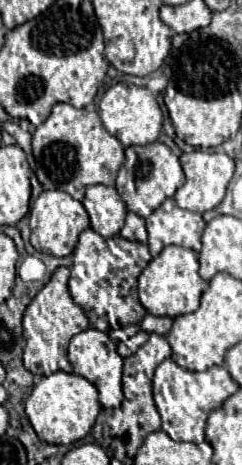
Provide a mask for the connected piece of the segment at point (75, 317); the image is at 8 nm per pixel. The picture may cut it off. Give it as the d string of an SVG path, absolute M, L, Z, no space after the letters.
M61 266L57 272L51 276L51 280L37 292L37 296L31 300L31 304L25 310L23 316L23 338L25 338L25 354L23 362L25 368L33 374L53 374L57 370L72 373L73 368L70 362L67 362L67 346L69 340L87 330L89 322L83 310L73 302L69 290L67 290L67 280L69 280L69 268Z

